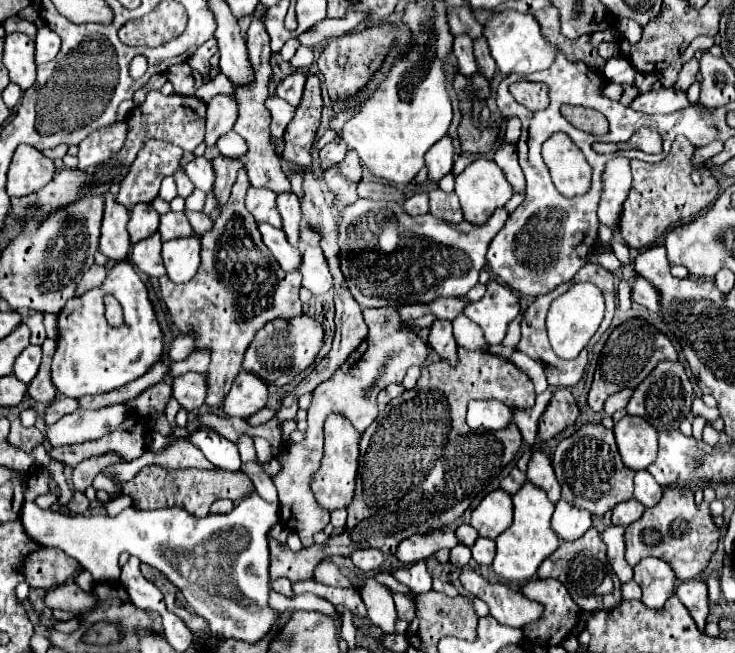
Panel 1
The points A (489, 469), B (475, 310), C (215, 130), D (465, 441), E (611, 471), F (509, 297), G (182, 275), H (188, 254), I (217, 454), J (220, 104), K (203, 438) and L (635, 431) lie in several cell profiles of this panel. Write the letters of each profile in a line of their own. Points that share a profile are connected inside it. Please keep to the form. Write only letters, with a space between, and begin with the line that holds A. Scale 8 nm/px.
A D
B F
C J
E
G H
I K
L

